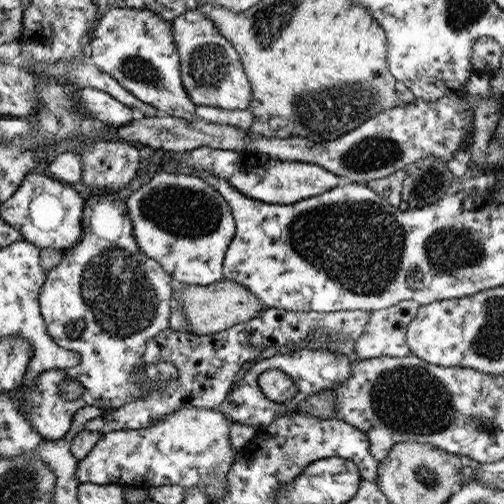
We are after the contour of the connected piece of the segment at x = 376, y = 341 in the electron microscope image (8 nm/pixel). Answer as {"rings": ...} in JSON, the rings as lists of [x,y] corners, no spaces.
{"rings":[[[404,300],[395,306],[370,313],[364,332],[355,340],[358,358],[379,356],[407,357],[411,354],[407,344],[407,328],[417,315],[420,305]]]}

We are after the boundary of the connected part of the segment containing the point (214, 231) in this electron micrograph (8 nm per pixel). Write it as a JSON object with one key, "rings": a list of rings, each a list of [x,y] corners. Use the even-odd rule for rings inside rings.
{"rings":[[[160,167],[158,170],[153,169],[151,174],[144,180],[144,183],[135,190],[125,202],[130,220],[133,224],[133,232],[136,237],[138,247],[158,265],[162,266],[165,272],[170,274],[176,284],[186,284],[186,285],[200,285],[208,286],[209,284],[214,284],[223,278],[223,261],[226,252],[228,251],[228,246],[235,236],[235,224],[234,217],[232,216],[232,211],[226,202],[226,199],[216,190],[210,183],[206,182],[204,179],[184,173],[178,173],[177,171],[171,170],[170,168]]]}

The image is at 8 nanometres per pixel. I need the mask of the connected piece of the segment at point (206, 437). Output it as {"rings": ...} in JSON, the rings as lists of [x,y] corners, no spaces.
{"rings":[[[182,407],[160,421],[136,430],[104,431],[100,441],[78,463],[79,484],[132,484],[149,489],[158,486],[200,487],[210,502],[226,491],[228,471],[239,452],[230,440],[232,422],[221,409]]]}

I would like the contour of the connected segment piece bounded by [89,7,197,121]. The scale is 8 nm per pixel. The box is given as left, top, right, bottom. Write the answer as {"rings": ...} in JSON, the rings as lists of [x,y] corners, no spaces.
{"rings":[[[111,8],[104,13],[94,32],[89,61],[116,79],[138,100],[154,106],[162,114],[192,121],[196,119],[197,106],[182,83],[171,25],[172,21],[162,20],[146,8]]]}

